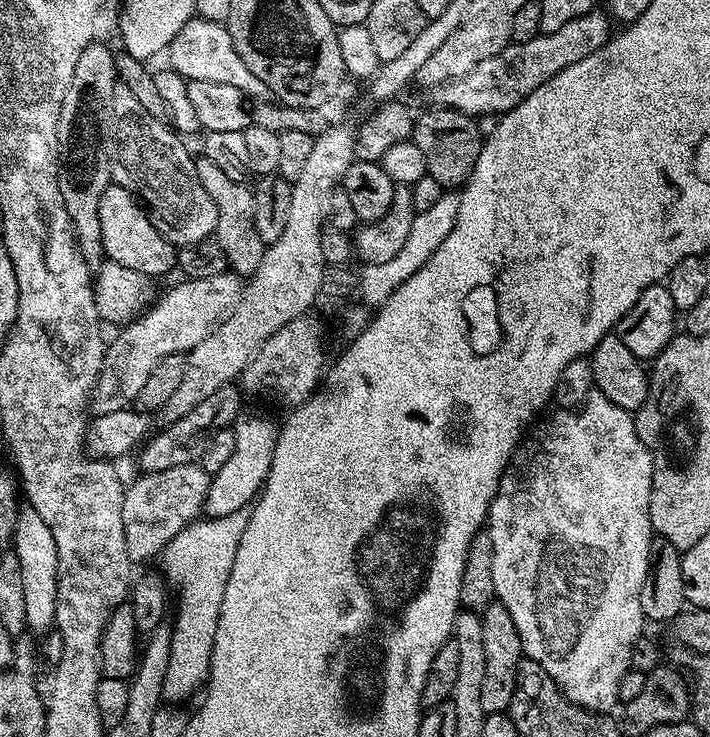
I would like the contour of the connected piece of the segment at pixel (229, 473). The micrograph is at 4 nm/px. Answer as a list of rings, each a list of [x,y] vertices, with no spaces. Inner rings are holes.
[[[247,405],[241,407],[239,414],[236,415],[236,421],[232,425],[235,430],[233,455],[209,481],[204,503],[208,516],[225,517],[226,514],[249,507],[259,495],[264,480],[268,477],[270,466],[273,464],[274,446],[277,445],[279,423],[264,412],[266,410],[263,407],[260,408]]]

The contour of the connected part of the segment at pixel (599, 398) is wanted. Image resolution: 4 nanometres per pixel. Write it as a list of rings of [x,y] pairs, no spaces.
[[[591,392],[573,416],[576,416],[573,420],[564,420],[561,424],[556,416],[550,417],[549,420],[541,419],[521,440],[519,448],[508,462],[508,467],[500,476],[496,496],[488,508],[486,531],[494,542],[496,600],[506,606],[506,610],[510,610],[514,626],[518,626],[518,638],[522,638],[524,656],[538,662],[538,666],[542,666],[542,670],[546,670],[546,674],[554,678],[554,682],[570,702],[588,708],[591,712],[608,714],[613,711],[612,707],[617,707],[618,682],[622,682],[622,674],[626,674],[630,667],[630,650],[645,631],[646,617],[640,599],[644,593],[644,584],[648,580],[648,570],[652,567],[650,550],[654,533],[648,509],[652,485],[652,453],[646,450],[646,446],[638,438],[633,413],[622,410],[622,406],[614,406],[614,402],[610,402],[610,398],[606,398],[601,392]]]

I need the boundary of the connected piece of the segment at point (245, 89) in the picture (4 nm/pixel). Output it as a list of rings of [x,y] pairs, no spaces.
[[[193,18],[190,22],[186,22],[186,26],[182,26],[178,35],[168,43],[167,56],[169,60],[167,63],[172,71],[187,81],[223,82],[226,86],[234,86],[234,90],[243,92],[245,97],[253,101],[269,99],[270,93],[266,82],[250,74],[250,66],[246,66],[246,62],[242,62],[242,54],[234,50],[234,42],[223,23],[203,18]]]

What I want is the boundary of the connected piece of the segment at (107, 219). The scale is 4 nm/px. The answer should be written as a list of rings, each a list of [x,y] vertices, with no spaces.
[[[111,183],[98,202],[98,220],[102,222],[102,244],[108,260],[138,270],[138,274],[149,278],[164,276],[177,267],[177,245],[170,244],[154,225],[139,200],[118,183]]]

